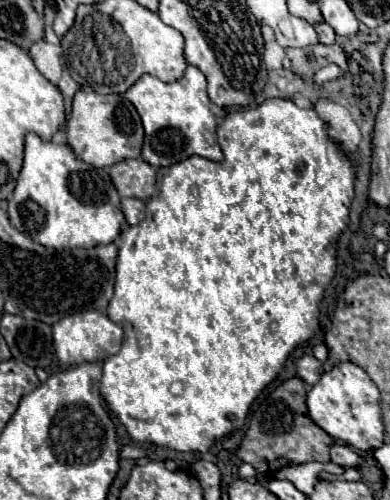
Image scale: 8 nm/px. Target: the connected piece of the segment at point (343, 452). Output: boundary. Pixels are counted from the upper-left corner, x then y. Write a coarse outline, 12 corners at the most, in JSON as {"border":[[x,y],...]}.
{"border":[[332,445],[330,459],[358,467],[364,457],[348,445]]}

